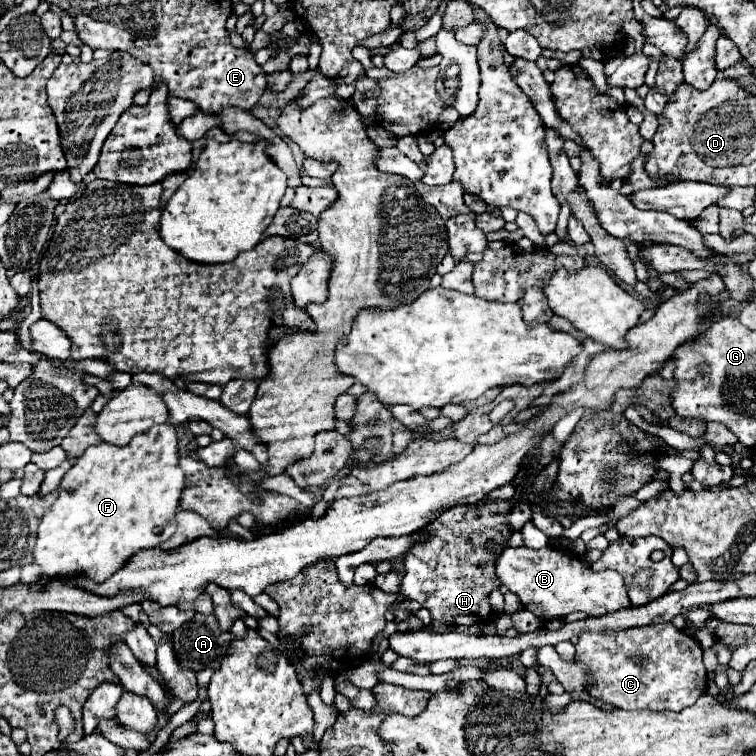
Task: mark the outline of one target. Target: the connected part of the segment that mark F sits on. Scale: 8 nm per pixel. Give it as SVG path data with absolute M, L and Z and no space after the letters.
M171 424L153 426L149 432L135 436L127 446L113 446L101 442L89 446L81 458L69 468L59 484L59 496L43 516L33 550L35 564L41 566L45 578L87 576L93 582L105 582L111 578L137 550L155 548L173 536L177 524L175 514L179 510L181 490L185 488L185 474L179 468L179 440L177 430Z

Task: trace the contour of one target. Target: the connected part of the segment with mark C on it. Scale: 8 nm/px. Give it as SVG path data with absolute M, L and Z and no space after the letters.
M671 622L657 626L637 626L629 630L605 630L605 632L583 632L579 636L579 648L575 660L583 662L593 676L595 684L589 686L589 696L603 700L611 706L625 710L673 710L681 712L693 706L699 696L707 692L707 670L703 666L703 650L699 642L677 630Z

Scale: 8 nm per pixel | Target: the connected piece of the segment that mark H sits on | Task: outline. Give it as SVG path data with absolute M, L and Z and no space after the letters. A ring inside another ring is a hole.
M491 500L481 504L481 508L475 506L453 506L445 510L437 520L433 520L429 526L425 526L419 534L419 540L411 546L411 550L405 554L405 576L401 580L401 594L409 600L417 600L423 608L431 612L431 618L443 620L447 624L483 624L491 620L491 606L487 602L487 596L491 590L499 588L499 578L495 574L495 558L499 552L491 552L485 548L487 540L495 542L507 542L511 536L511 530L507 526L505 514L511 512L509 502L505 500Z

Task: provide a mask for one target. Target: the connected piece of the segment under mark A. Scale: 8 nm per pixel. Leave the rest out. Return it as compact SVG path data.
M195 614L193 620L173 632L173 646L179 662L197 672L203 668L217 668L227 654L229 642L235 636L223 632L213 614Z

